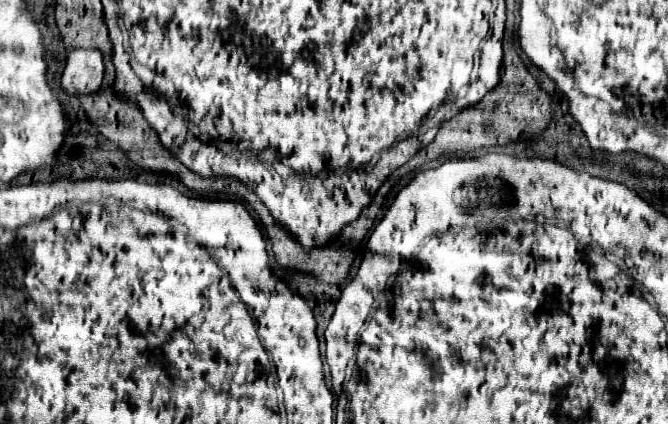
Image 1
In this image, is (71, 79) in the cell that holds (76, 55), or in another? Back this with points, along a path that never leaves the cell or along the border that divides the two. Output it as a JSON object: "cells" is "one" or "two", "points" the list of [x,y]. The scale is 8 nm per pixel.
{"cells":"one","points":[[72,68]]}

